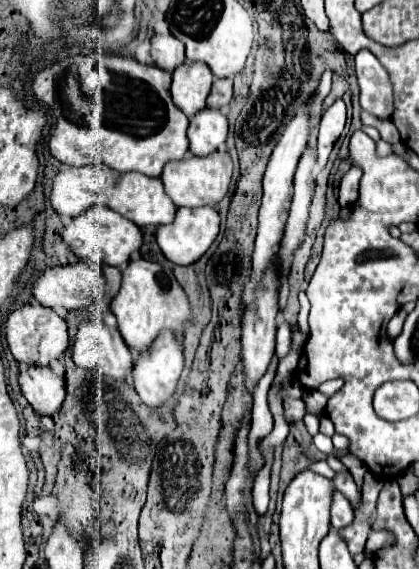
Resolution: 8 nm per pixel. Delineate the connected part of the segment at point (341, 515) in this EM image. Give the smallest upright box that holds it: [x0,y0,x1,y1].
[331,491,353,529]

